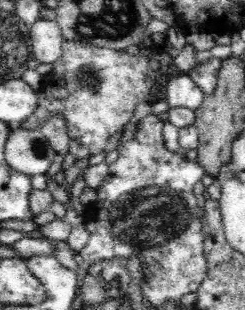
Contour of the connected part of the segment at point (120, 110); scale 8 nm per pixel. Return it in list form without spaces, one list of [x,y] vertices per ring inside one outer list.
[[[64,41],[61,57],[53,64],[53,71],[47,75],[40,90],[37,91],[39,103],[25,121],[19,123],[19,128],[33,130],[40,129],[53,114],[65,116],[67,134],[89,150],[91,154],[101,153],[109,141],[109,137],[120,131],[125,123],[133,117],[137,103],[147,101],[151,87],[155,85],[155,71],[149,66],[146,56],[130,55],[125,50],[96,46],[86,41]]]

